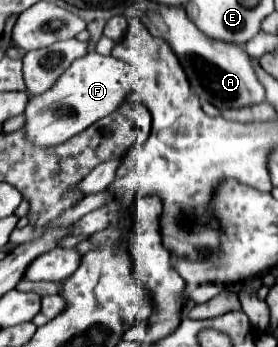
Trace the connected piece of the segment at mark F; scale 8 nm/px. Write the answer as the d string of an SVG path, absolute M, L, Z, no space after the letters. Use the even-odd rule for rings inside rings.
M87 53L77 59L51 87L41 95L33 95L27 101L27 123L23 125L27 139L39 147L53 147L65 143L67 139L79 135L95 121L111 115L119 105L127 99L129 93L135 91L135 79L131 77L131 69L121 59L111 55Z

